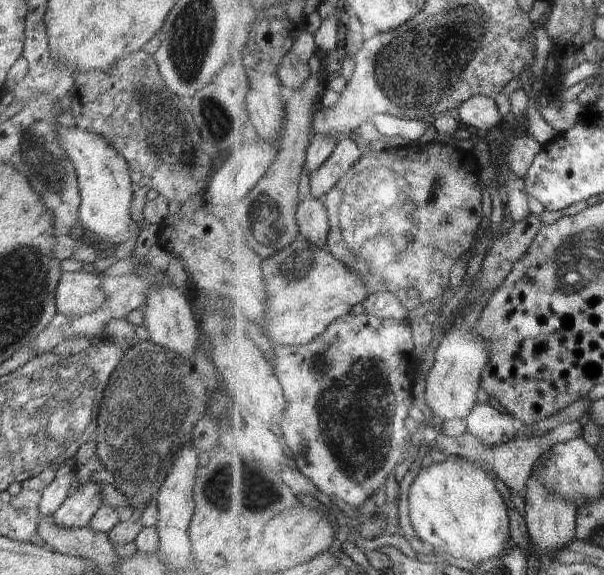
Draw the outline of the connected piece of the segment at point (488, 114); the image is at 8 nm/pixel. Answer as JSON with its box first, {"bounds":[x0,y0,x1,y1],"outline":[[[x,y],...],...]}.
{"bounds":[459,95,503,131],"outline":[[[476,95],[467,100],[459,108],[459,114],[464,124],[486,131],[492,131],[503,117],[496,100],[486,95]]]}

